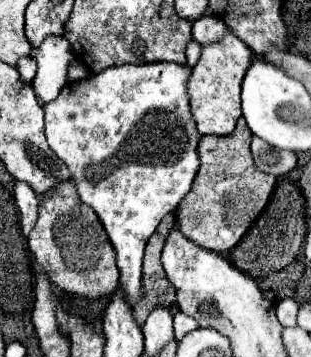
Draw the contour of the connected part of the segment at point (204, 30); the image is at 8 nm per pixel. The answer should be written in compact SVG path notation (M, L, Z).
M203 17L193 23L193 37L201 45L209 45L213 41L219 41L225 35L225 23L221 17Z

